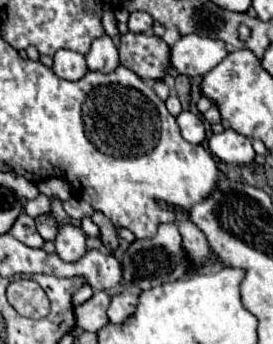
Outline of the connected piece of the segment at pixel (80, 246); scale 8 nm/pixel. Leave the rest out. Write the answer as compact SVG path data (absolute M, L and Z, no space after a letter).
M53 198L51 214L57 218L57 238L55 238L55 252L63 262L75 262L79 260L87 248L85 248L85 232L81 228L81 222L71 218L63 208L61 200Z

